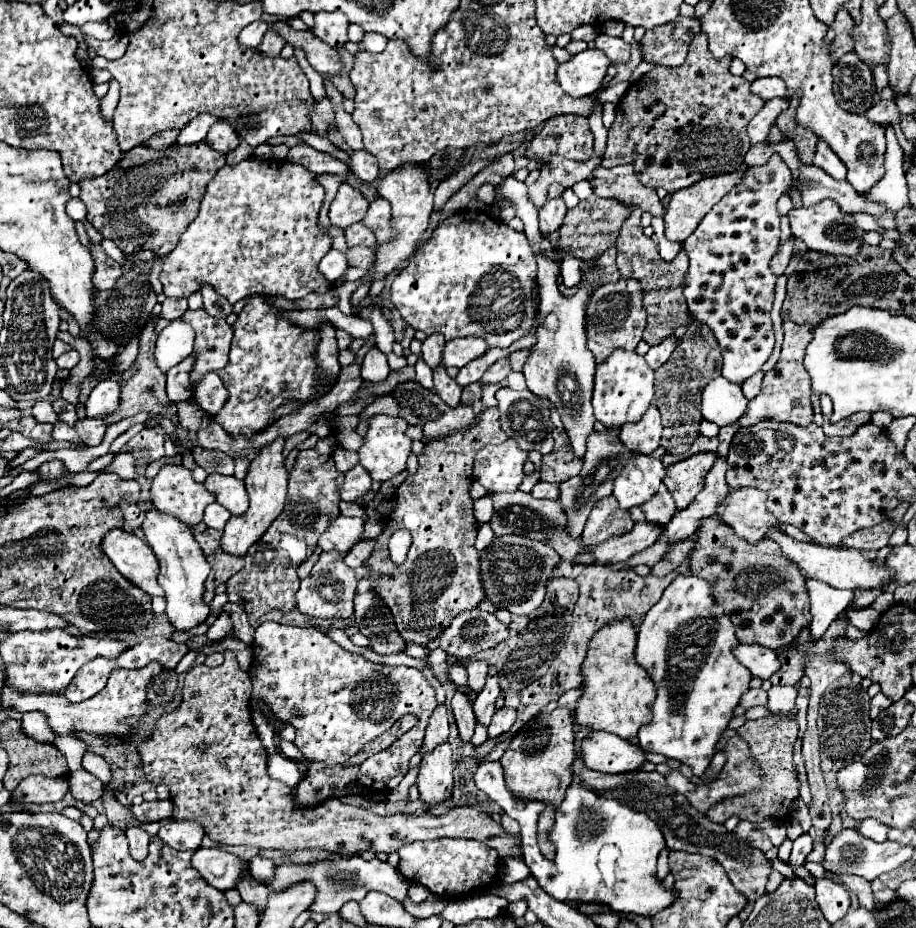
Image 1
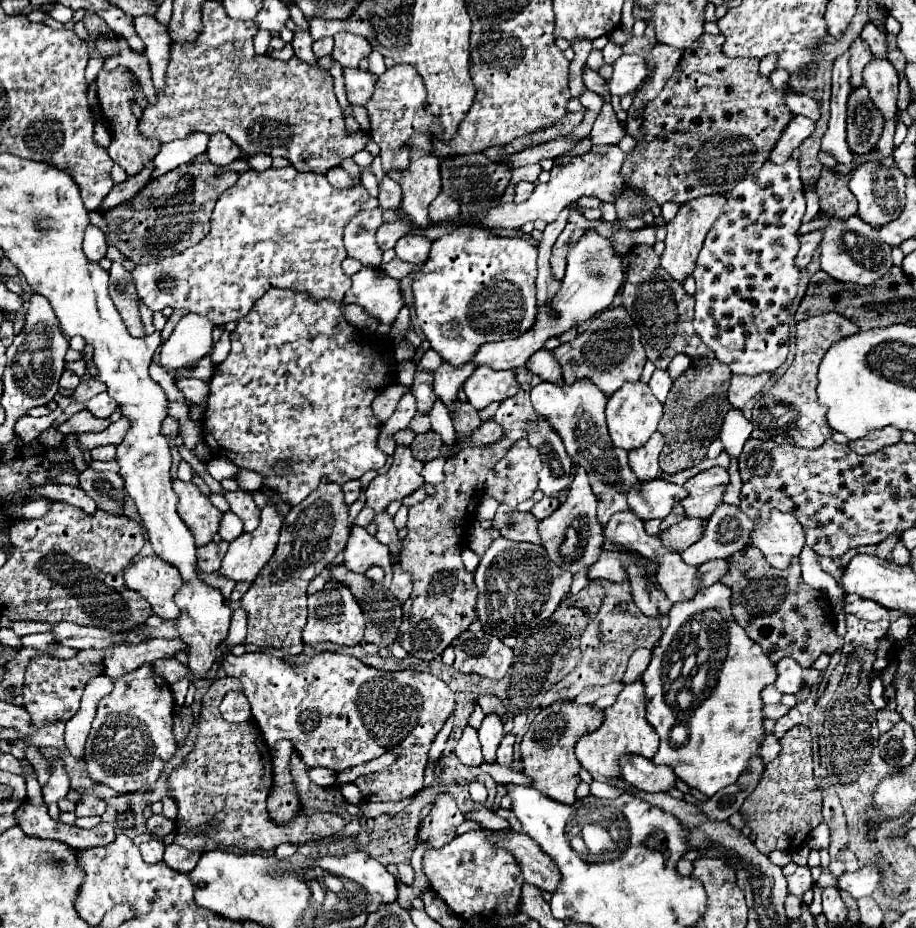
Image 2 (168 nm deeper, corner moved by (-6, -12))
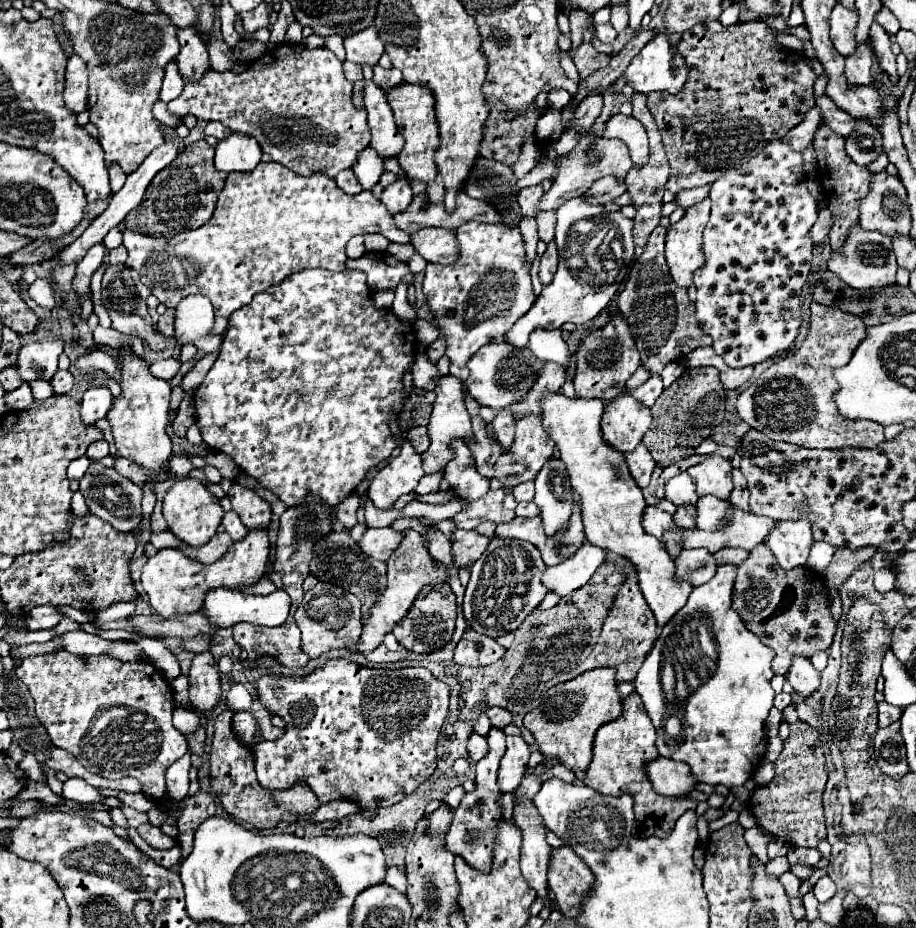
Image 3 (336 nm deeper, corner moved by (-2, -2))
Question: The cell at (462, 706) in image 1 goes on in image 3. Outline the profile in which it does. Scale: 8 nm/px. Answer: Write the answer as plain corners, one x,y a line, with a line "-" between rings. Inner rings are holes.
471,734
469,742
467,742
467,750
469,750
469,758
473,762
479,762
489,752
489,746
487,746
487,740
483,736

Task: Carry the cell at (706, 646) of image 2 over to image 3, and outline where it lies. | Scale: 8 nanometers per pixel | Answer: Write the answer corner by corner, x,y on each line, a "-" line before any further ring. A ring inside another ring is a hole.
723,564
717,568
713,580
703,586
697,586
689,602
683,610
679,610
671,622
663,626
661,638
655,642
653,650
647,654
637,678
635,690
643,698
643,704
649,712
657,728
657,750
661,756
685,762
691,766
693,776
699,782
717,786
723,784
727,788
745,784
757,770
763,754
761,744
765,744
765,718
773,708
775,692
771,688
771,660
775,652
767,648
747,626
741,622
739,614
731,606
733,582
735,582
735,564
-
663,660
669,660
677,672
677,688
675,688
675,702
665,698
661,688
661,668

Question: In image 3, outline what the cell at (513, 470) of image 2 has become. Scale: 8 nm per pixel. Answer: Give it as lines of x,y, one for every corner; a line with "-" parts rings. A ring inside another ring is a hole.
525,416
517,422
517,434
511,452
505,452
495,468
505,488
515,488
521,482
535,480
543,464
551,458
555,442
543,428
541,416

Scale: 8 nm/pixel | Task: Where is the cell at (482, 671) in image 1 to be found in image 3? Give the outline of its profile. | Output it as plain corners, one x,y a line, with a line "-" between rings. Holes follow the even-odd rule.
491,708
491,710
487,712
487,716
491,718
493,726
499,728
499,730
503,730
507,724
511,724
511,714
509,714
507,710
501,710
501,708

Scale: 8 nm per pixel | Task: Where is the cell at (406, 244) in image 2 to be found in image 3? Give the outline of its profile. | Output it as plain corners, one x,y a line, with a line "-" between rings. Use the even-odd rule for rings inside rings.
423,228
411,234
411,244
427,262
435,264
455,264
459,258
459,244
453,230

